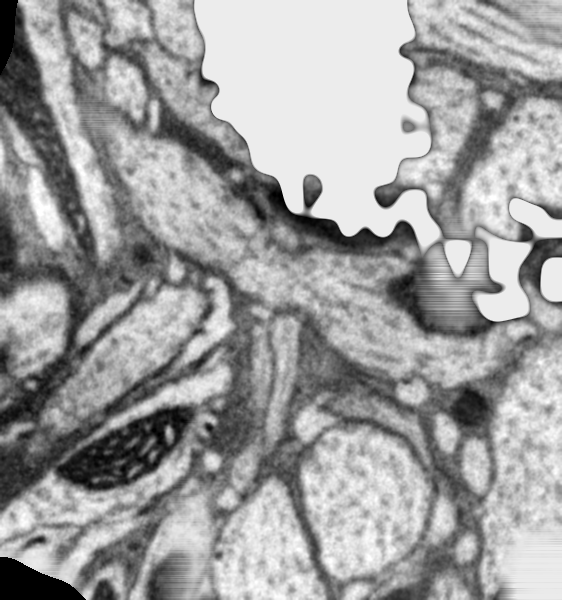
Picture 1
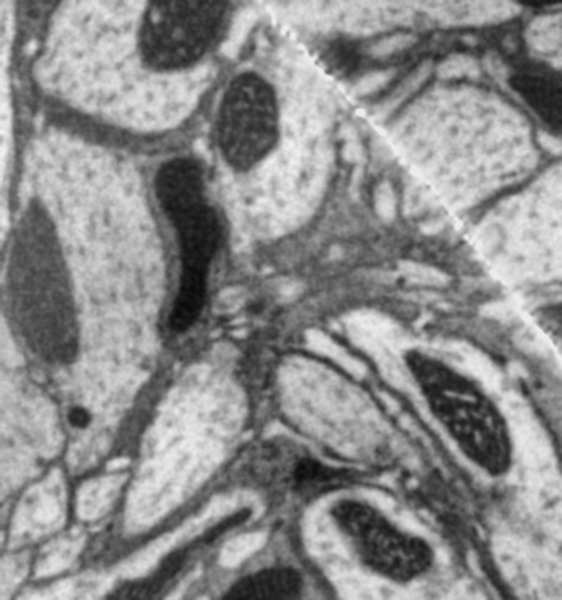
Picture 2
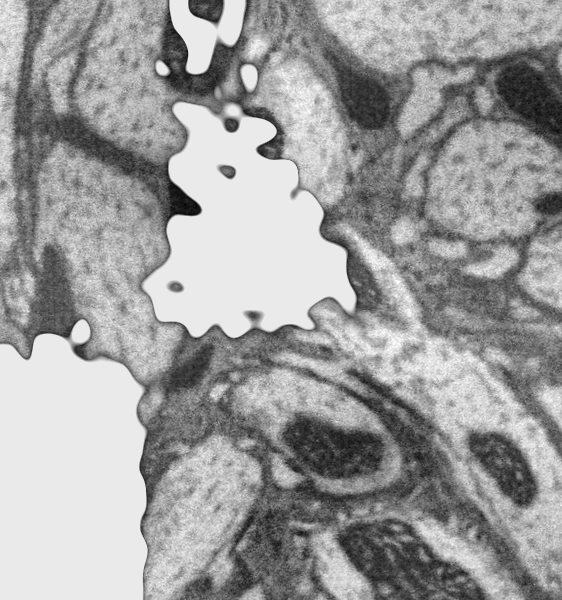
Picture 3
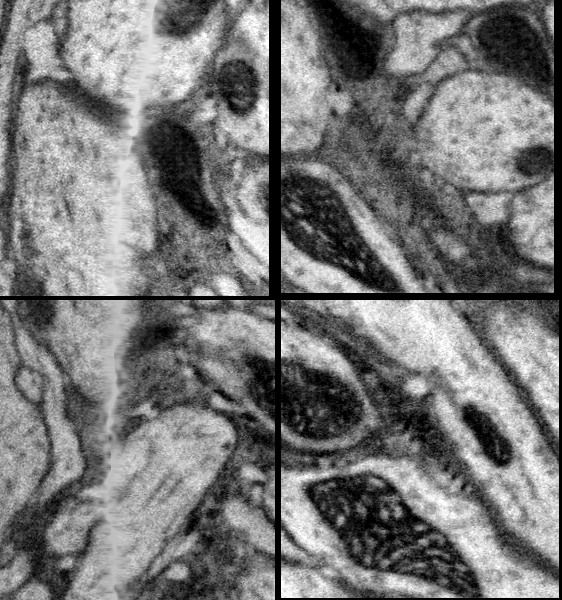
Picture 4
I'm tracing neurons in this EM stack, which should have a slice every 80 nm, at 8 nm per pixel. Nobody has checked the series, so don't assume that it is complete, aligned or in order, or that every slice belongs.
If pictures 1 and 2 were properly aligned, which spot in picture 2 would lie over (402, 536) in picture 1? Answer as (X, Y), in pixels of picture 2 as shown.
(474, 110)

